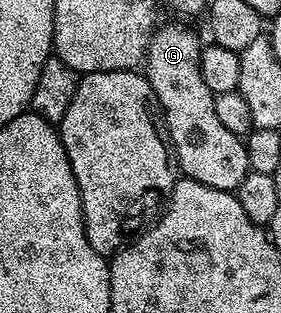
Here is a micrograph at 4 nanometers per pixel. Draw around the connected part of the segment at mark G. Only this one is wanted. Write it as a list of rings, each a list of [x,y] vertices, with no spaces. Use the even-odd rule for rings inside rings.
[[[177,22],[171,23],[170,26],[162,25],[149,42],[147,55],[149,67],[144,67],[143,73],[148,78],[161,105],[163,121],[169,130],[169,144],[173,147],[180,173],[191,180],[199,180],[199,184],[207,184],[207,188],[233,192],[239,184],[243,184],[243,180],[250,172],[247,148],[242,135],[229,131],[219,121],[219,115],[215,113],[214,94],[210,88],[207,88],[207,83],[203,80],[203,74],[200,71],[202,47],[203,42],[197,39],[195,31],[188,30]]]

